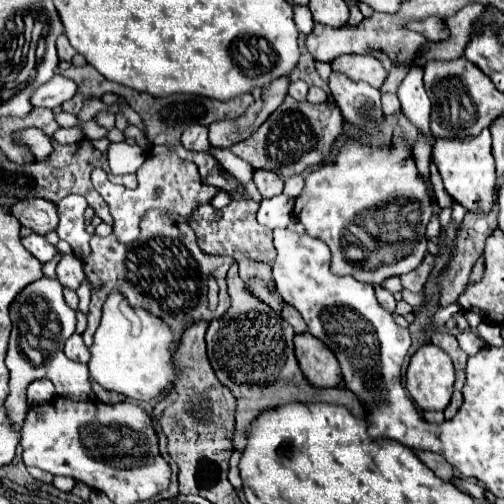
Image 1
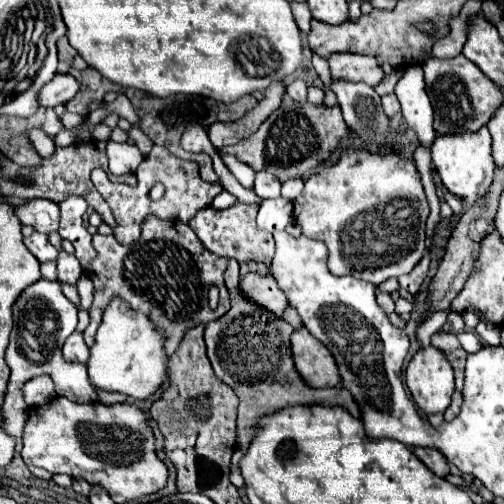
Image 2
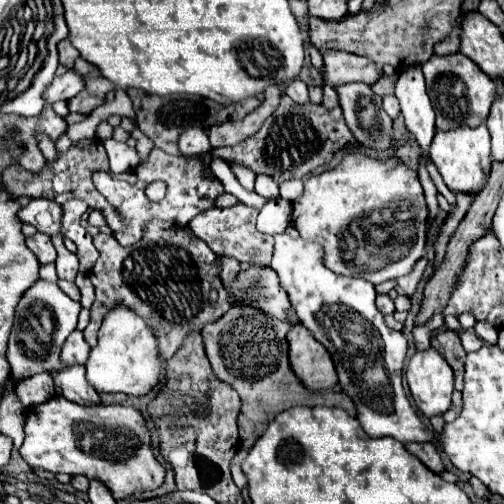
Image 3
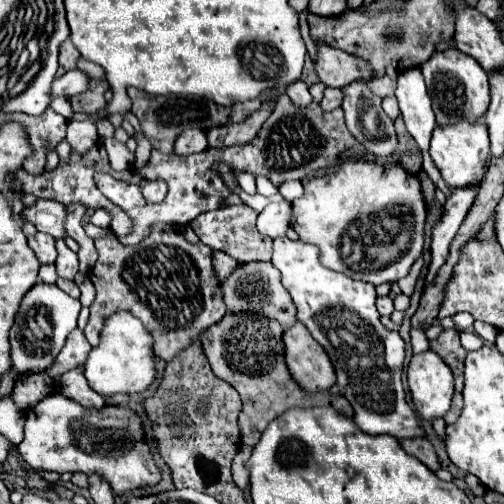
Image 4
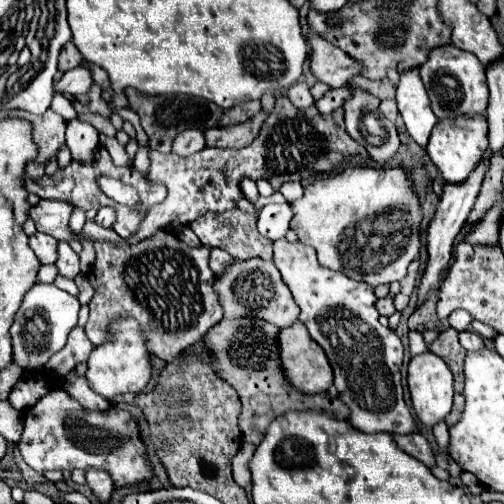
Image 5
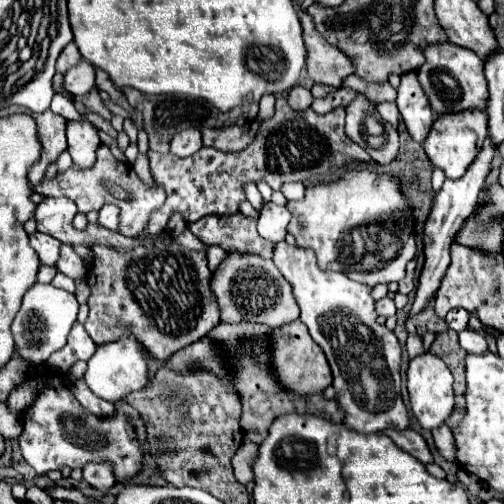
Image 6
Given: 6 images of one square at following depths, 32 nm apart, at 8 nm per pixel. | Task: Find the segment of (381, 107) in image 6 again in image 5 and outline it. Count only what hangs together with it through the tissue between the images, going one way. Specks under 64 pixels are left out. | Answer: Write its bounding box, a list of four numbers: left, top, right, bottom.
[380,100,398,122]

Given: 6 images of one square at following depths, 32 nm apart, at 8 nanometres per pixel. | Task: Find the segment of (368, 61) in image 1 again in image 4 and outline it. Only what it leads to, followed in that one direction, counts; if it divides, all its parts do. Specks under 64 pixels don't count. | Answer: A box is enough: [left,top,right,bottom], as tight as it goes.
[314,42,370,88]

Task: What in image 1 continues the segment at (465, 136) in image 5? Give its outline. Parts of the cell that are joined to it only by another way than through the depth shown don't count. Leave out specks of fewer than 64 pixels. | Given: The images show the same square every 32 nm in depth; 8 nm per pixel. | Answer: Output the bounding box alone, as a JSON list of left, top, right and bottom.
[432,128,496,212]

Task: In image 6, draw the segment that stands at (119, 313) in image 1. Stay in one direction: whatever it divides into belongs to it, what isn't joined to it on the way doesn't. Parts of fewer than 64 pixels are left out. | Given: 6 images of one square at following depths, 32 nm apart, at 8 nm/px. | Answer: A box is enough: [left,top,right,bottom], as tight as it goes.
[84,336,148,404]

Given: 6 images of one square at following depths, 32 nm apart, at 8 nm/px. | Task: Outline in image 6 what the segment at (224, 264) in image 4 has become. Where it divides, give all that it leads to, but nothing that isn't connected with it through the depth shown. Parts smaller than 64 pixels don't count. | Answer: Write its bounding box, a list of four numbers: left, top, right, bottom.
[208,246,226,270]

